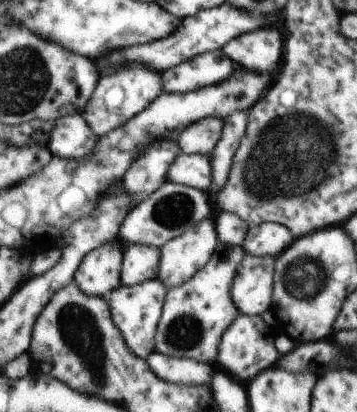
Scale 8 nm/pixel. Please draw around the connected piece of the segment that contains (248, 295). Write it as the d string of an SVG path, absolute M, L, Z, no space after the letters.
M246 254L236 269L231 288L232 300L240 314L258 316L272 309L274 265L273 256Z

